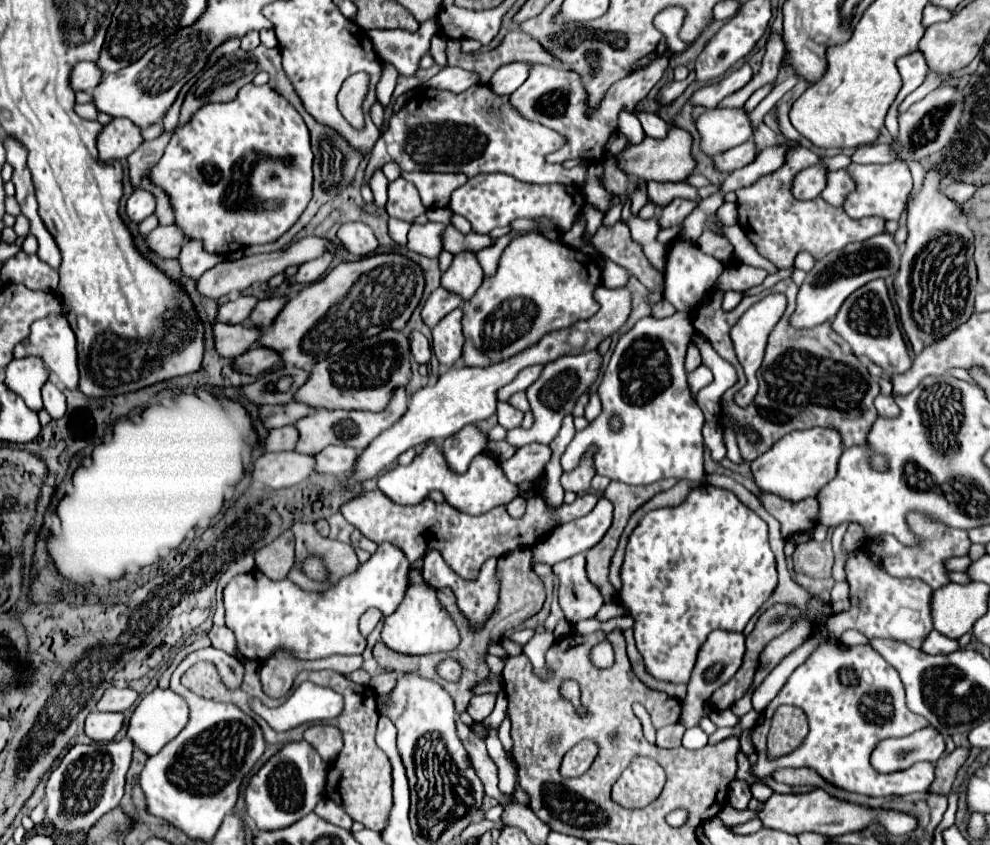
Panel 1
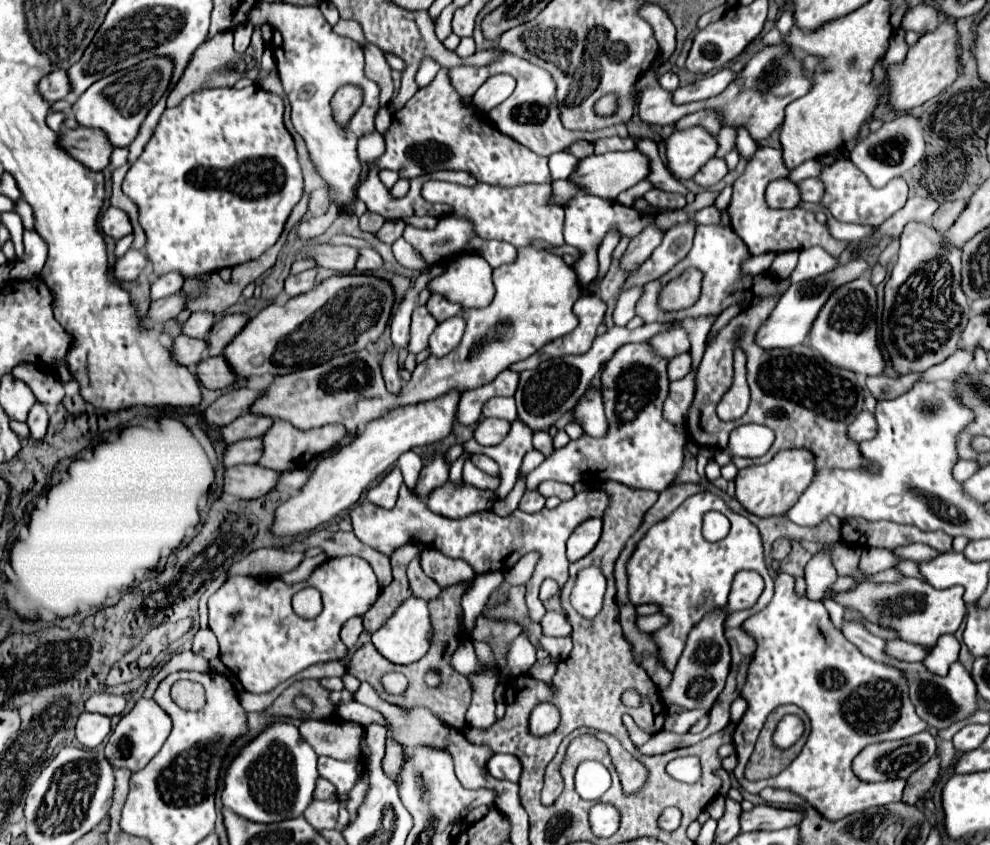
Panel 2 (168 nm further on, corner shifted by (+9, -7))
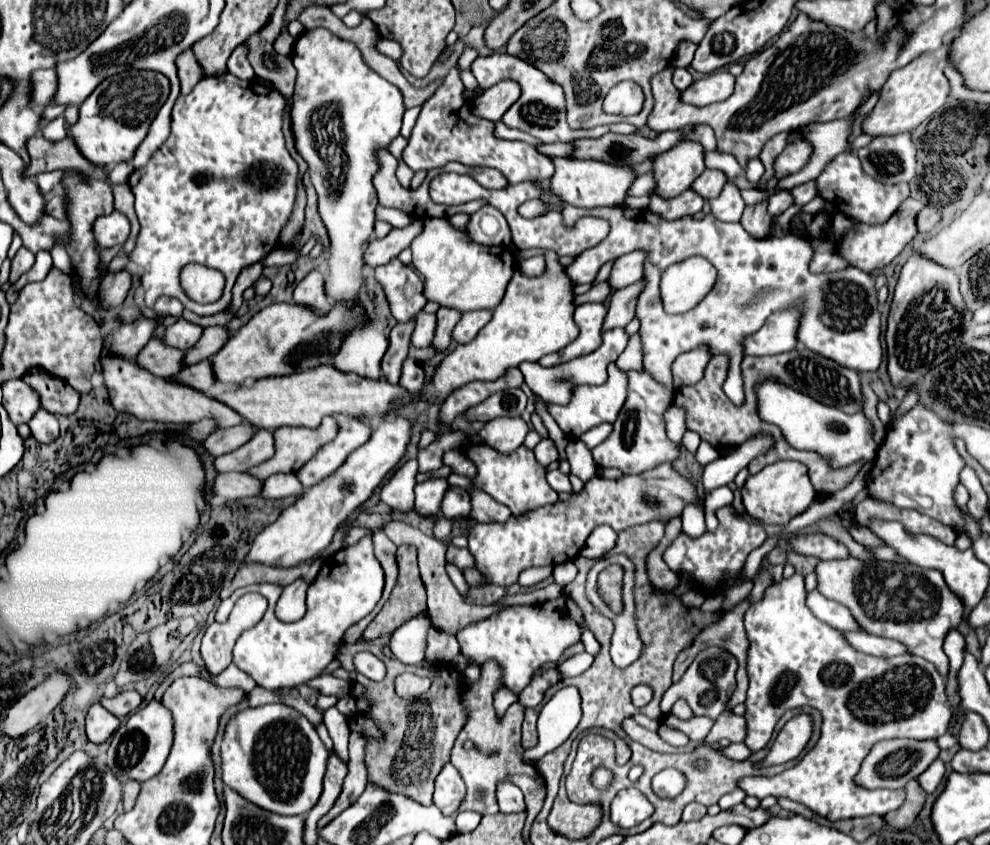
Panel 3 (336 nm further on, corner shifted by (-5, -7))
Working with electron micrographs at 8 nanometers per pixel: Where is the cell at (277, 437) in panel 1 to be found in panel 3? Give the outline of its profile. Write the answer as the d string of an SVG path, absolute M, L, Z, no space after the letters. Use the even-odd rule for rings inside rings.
M255 430L251 440L237 448L235 452L223 454L215 458L213 468L217 472L247 472L251 466L265 462L273 456L273 432L269 430Z

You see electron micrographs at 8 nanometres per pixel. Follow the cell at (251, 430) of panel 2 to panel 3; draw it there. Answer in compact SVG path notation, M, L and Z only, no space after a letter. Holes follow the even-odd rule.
M243 420L243 424L235 426L235 428L227 428L227 430L215 430L211 432L203 442L201 446L213 456L221 456L221 454L227 454L231 450L237 450L239 446L243 446L249 438L253 436L253 426Z

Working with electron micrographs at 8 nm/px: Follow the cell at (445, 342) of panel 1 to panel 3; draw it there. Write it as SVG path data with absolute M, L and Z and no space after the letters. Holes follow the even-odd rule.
M473 310L473 312L463 314L453 330L453 338L459 344L467 344L491 320L491 316L493 316L493 310Z

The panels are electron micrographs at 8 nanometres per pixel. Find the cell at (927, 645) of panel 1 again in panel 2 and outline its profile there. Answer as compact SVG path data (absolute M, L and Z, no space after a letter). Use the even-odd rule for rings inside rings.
M889 640L887 652L903 662L923 662L929 656L929 648L921 648L919 644L909 644L905 640Z

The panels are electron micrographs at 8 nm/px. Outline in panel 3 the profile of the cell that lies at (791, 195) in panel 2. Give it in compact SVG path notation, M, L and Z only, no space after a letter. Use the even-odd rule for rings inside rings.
M781 190L781 192L777 192L777 194L773 194L771 198L769 198L769 208L767 208L767 212L771 212L771 216L779 216L781 212L785 212L789 206L791 206L791 194L789 194L789 190Z

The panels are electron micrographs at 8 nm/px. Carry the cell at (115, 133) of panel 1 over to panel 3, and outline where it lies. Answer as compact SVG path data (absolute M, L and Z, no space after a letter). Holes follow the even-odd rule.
M37 134L31 140L27 140L27 152L31 158L25 166L27 178L35 178L37 174L51 170L67 170L89 176L95 170L91 162L87 164L87 160L81 156L81 152L69 136L59 142L49 142L41 134Z

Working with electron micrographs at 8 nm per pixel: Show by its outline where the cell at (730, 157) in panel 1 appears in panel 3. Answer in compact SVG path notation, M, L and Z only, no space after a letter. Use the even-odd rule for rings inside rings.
M705 170L695 182L693 182L693 192L697 192L699 196L703 196L703 200L711 200L715 196L719 196L719 192L723 190L727 178L723 172L719 170Z

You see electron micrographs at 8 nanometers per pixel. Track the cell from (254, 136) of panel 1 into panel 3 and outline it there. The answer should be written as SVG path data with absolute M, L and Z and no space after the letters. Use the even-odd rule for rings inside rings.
M229 72L219 74L219 76L205 76L205 78L201 78L195 84L195 88L187 96L179 96L177 98L175 108L173 108L171 136L151 156L151 160L143 168L135 170L129 176L129 180L127 180L129 186L131 186L131 190L133 190L133 194L135 194L135 212L137 212L139 224L141 224L141 230L139 230L139 236L137 236L137 244L135 244L135 250L129 254L129 260L137 262L143 268L141 286L145 290L145 304L149 308L153 308L153 304L155 304L155 300L159 296L173 296L173 298L181 300L181 304L185 306L185 310L191 310L191 312L195 312L199 316L211 316L211 314L217 314L221 310L227 310L229 304L231 304L231 288L233 288L235 278L239 276L239 272L245 266L251 266L251 264L263 260L273 248L279 246L279 232L281 232L281 228L285 226L285 222L291 216L293 202L295 202L295 192L297 192L297 164L289 156L289 152L285 148L285 138L283 138L283 130L281 130L281 126L283 126L283 108L285 108L285 98L275 88L263 86L263 84L257 84L257 82L249 84L245 80L235 78ZM191 262L205 264L205 266L211 266L211 268L217 268L217 270L223 272L223 276L225 276L225 290L223 290L223 296L215 304L197 304L191 298L187 298L187 294L183 292L183 288L179 284L179 272L181 272L183 266L187 266Z

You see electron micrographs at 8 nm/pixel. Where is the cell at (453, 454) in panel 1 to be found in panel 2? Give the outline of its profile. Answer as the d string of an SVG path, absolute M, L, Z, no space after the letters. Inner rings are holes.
M445 452L435 454L435 456L429 460L429 464L421 470L421 476L419 476L415 494L417 494L419 498L425 498L431 490L443 486L443 484L449 480L449 468L451 468L451 464L445 460Z

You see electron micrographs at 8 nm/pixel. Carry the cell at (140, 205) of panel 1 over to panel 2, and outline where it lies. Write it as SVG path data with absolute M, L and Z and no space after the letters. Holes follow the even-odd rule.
M109 208L101 218L101 230L103 230L103 234L119 240L119 238L131 234L133 226L129 224L129 216L125 216L125 212L121 212L119 208Z

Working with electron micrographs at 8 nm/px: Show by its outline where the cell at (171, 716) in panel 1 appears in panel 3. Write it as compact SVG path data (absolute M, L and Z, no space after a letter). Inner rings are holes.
M151 700L145 708L137 710L133 716L129 716L127 724L121 724L113 736L109 738L109 750L107 750L107 766L111 766L111 772L123 782L123 780L137 780L145 782L159 774L163 768L169 750L173 744L173 718L171 712L157 700Z

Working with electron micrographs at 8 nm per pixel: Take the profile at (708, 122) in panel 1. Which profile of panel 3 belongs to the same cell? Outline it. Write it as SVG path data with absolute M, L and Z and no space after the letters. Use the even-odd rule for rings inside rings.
M683 140L675 148L653 158L655 188L651 194L661 198L675 198L689 190L693 180L705 170L701 144Z

